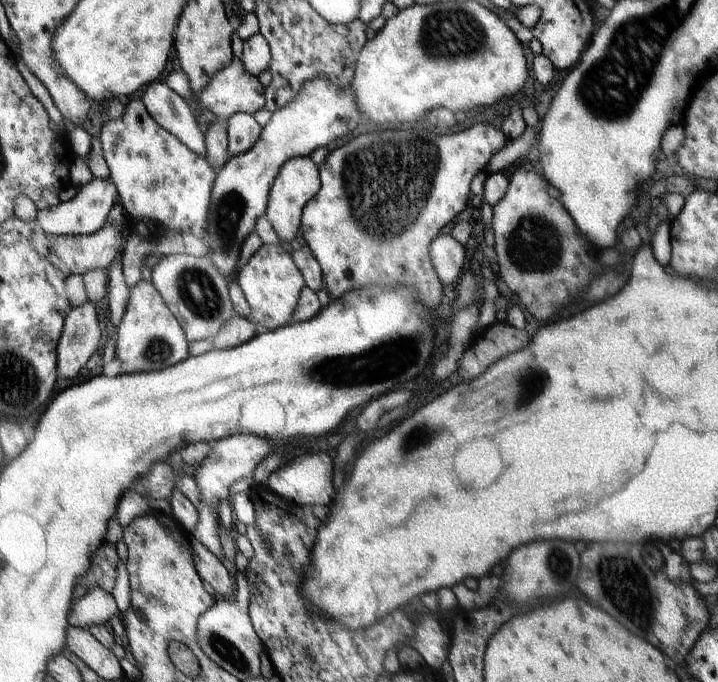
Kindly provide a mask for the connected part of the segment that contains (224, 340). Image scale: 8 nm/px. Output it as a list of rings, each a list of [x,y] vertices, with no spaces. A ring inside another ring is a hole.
[[[235,314],[213,338],[216,349],[229,349],[252,340],[256,335],[257,326],[251,320]]]

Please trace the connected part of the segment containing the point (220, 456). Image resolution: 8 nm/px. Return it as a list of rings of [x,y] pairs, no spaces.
[[[253,434],[234,435],[225,439],[210,440],[206,442],[210,445],[210,452],[198,467],[198,472],[194,472],[194,478],[200,489],[201,502],[196,506],[199,521],[195,529],[190,532],[196,537],[218,560],[224,560],[225,554],[219,537],[219,528],[215,518],[218,517],[218,504],[220,498],[228,500],[228,488],[230,484],[244,478],[252,477],[254,468],[264,460],[272,448],[270,439],[262,438]]]

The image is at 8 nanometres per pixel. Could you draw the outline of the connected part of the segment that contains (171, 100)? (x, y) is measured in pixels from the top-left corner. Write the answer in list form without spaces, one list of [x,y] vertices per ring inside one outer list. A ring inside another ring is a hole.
[[[154,81],[147,85],[143,90],[141,103],[164,130],[171,132],[192,152],[205,156],[203,130],[198,126],[189,104],[170,90],[166,83]]]

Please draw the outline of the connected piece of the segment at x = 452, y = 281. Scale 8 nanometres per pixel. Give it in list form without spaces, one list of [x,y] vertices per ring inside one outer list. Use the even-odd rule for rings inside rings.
[[[439,234],[430,245],[430,258],[443,286],[456,286],[466,262],[464,245],[452,235]]]

